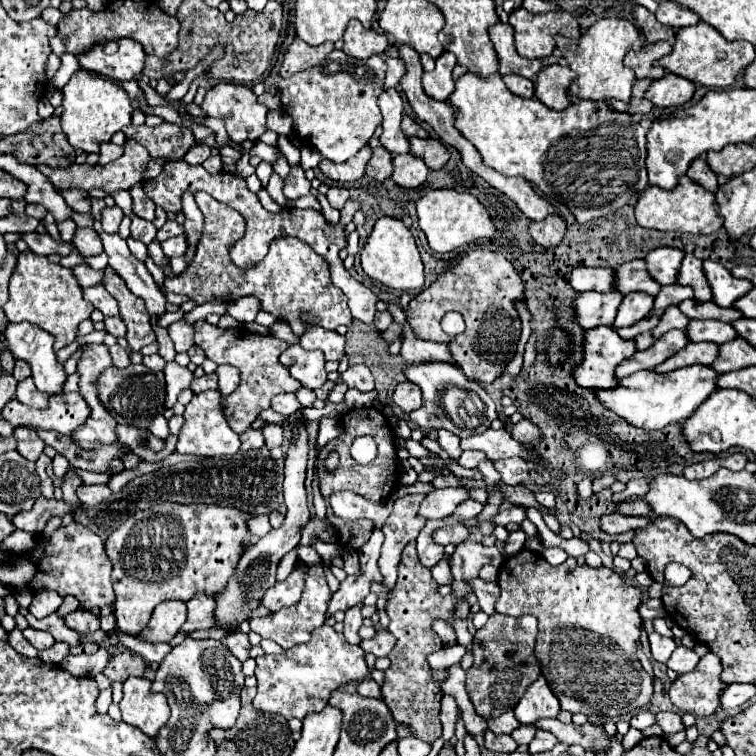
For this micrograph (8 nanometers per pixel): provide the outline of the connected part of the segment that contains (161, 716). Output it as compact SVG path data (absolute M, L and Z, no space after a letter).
M129 677L123 683L123 699L119 707L123 721L139 727L147 737L155 737L171 713L165 695L153 693L151 681L145 677Z

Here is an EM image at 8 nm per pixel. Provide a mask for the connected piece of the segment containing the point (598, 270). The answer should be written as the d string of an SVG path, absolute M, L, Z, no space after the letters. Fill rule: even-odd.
M577 267L569 275L569 285L583 293L583 291L615 291L615 269L611 267Z

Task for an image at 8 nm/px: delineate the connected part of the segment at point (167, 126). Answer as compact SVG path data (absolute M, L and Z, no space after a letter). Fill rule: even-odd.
M167 121L157 127L127 125L123 127L123 133L129 139L135 139L137 143L141 143L151 153L151 157L181 159L195 143L195 137L189 127L167 123Z

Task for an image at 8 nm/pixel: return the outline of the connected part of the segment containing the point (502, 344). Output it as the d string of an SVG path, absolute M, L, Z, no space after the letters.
M475 249L467 253L453 269L443 273L431 287L423 289L417 297L411 299L407 307L407 323L423 341L445 341L445 333L439 321L447 311L459 311L465 317L467 329L465 333L447 339L451 343L455 363L471 381L493 383L515 357L521 335L521 319L513 307L515 295L509 283L509 277L513 275L515 267L503 259L501 253Z

